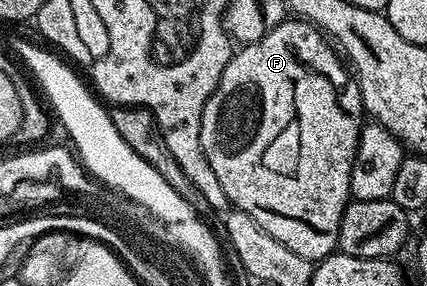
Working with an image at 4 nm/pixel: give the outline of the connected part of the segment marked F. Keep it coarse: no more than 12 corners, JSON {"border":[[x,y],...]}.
{"border":[[285,19],[233,52],[200,142],[229,206],[338,249],[366,114]]}

